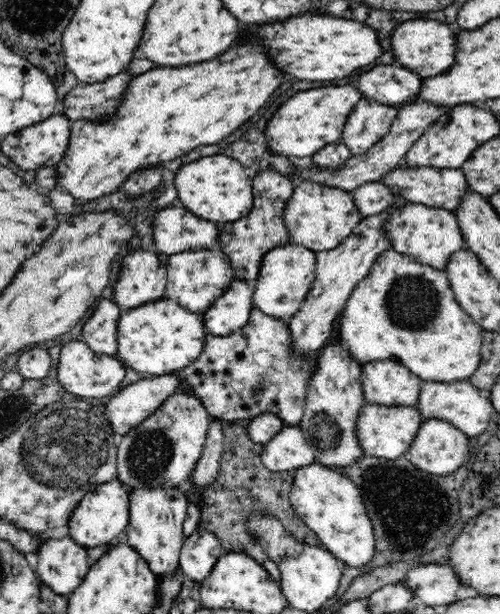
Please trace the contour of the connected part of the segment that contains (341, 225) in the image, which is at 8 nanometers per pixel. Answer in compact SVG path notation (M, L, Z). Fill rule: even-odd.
M307 180L296 182L283 210L283 222L287 225L291 242L316 253L339 246L364 217L355 206L350 191Z

